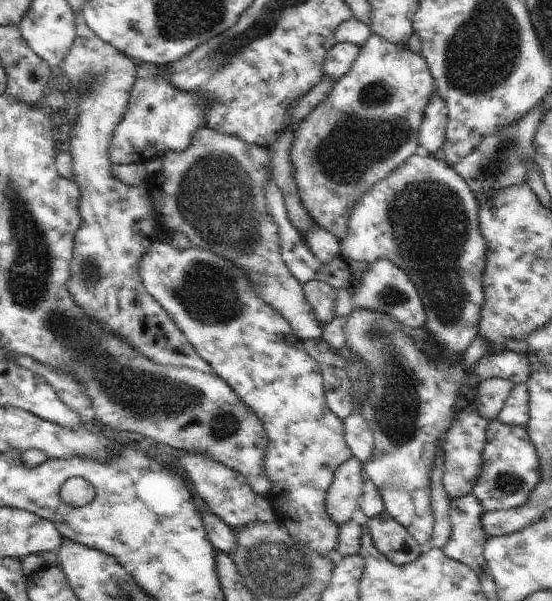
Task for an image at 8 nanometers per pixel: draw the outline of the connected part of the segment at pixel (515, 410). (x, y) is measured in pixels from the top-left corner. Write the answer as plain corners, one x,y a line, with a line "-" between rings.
517,383
508,395
496,419
507,425
526,427
529,423
529,388

